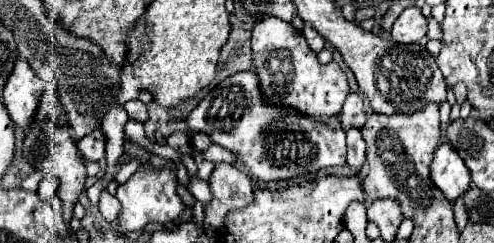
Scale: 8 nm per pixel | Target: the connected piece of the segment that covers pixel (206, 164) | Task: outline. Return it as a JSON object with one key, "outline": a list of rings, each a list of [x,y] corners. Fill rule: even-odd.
{"outline":[[[197,153],[193,159],[195,159],[195,163],[197,163],[197,175],[199,175],[199,179],[209,181],[209,177],[211,177],[211,173],[213,173],[213,169],[215,169],[215,163],[203,159],[201,153]]]}

